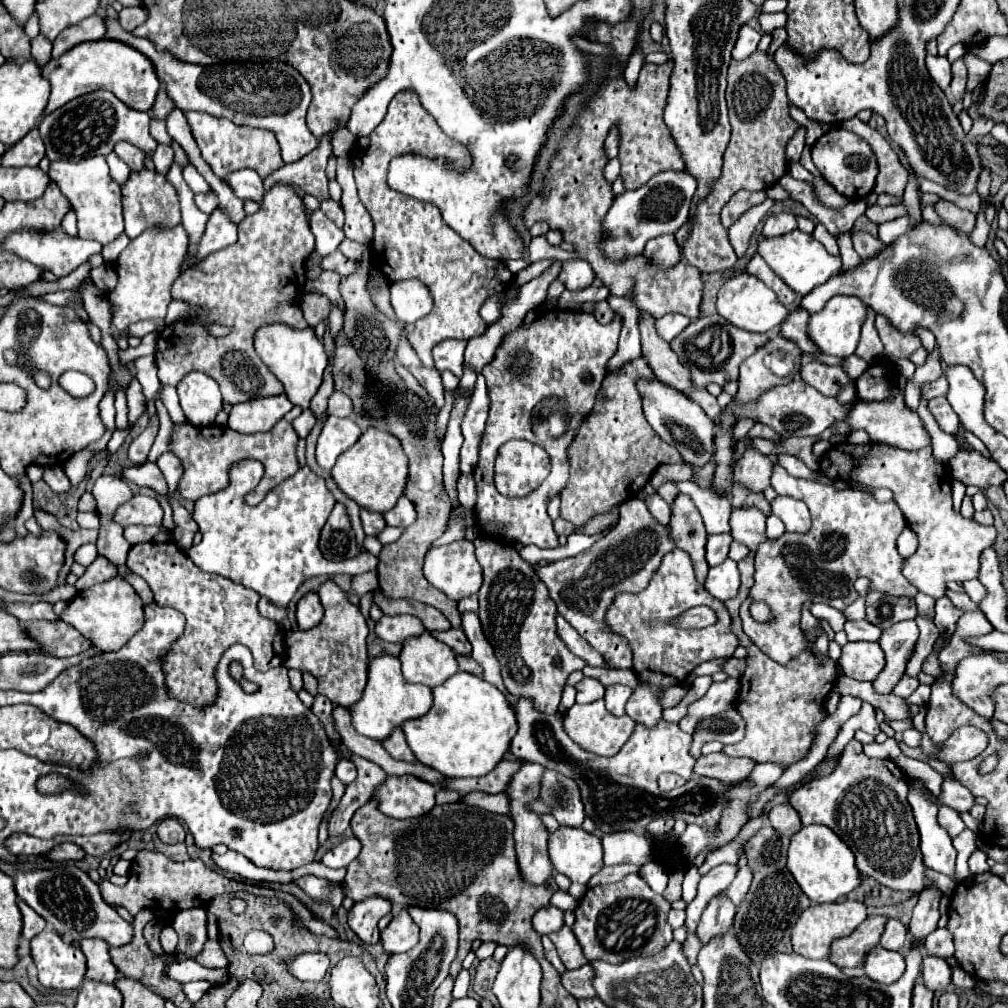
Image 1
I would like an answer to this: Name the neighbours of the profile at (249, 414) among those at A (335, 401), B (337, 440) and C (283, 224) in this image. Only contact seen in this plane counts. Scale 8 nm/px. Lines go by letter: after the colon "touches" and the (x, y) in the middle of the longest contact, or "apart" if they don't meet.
A: apart
B: apart
C: touches (257, 397)

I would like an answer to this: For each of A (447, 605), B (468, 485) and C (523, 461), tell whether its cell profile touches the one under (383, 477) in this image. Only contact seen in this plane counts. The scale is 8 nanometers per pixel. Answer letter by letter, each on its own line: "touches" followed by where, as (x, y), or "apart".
A: touches (403, 451)
B: apart
C: apart

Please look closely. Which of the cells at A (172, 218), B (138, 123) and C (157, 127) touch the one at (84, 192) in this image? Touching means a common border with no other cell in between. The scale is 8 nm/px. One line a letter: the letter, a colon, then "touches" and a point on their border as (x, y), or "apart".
A: touches (122, 208)
B: touches (79, 158)
C: apart

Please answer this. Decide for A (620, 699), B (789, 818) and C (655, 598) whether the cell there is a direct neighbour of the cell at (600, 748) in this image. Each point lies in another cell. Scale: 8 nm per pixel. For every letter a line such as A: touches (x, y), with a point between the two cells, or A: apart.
A: touches (610, 711)
B: apart
C: touches (631, 718)

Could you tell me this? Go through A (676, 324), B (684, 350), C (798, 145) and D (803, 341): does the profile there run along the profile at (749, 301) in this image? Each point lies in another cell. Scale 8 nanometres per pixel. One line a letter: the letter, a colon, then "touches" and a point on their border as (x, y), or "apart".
A: apart
B: touches (740, 327)
C: apart
D: touches (783, 320)

